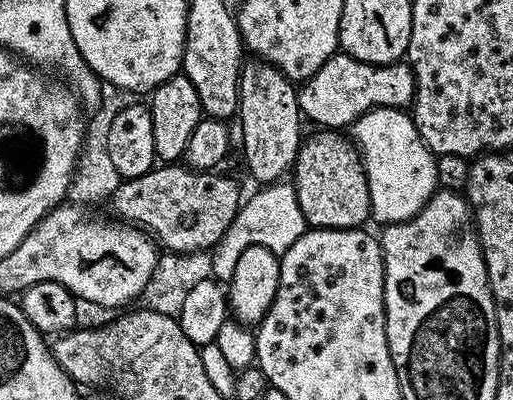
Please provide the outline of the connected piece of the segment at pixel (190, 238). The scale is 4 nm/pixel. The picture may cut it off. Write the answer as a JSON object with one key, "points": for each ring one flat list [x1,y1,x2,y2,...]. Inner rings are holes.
{"points":[[163,164,145,172,145,176,123,180,115,194,109,199,109,206,120,214,118,217,124,223,142,228,148,235,157,239,160,247,168,251,177,254,210,251,219,240,224,238,228,228,233,224,235,215,239,213,241,205,238,184,223,174,215,173,219,172,196,170,183,164]]}

